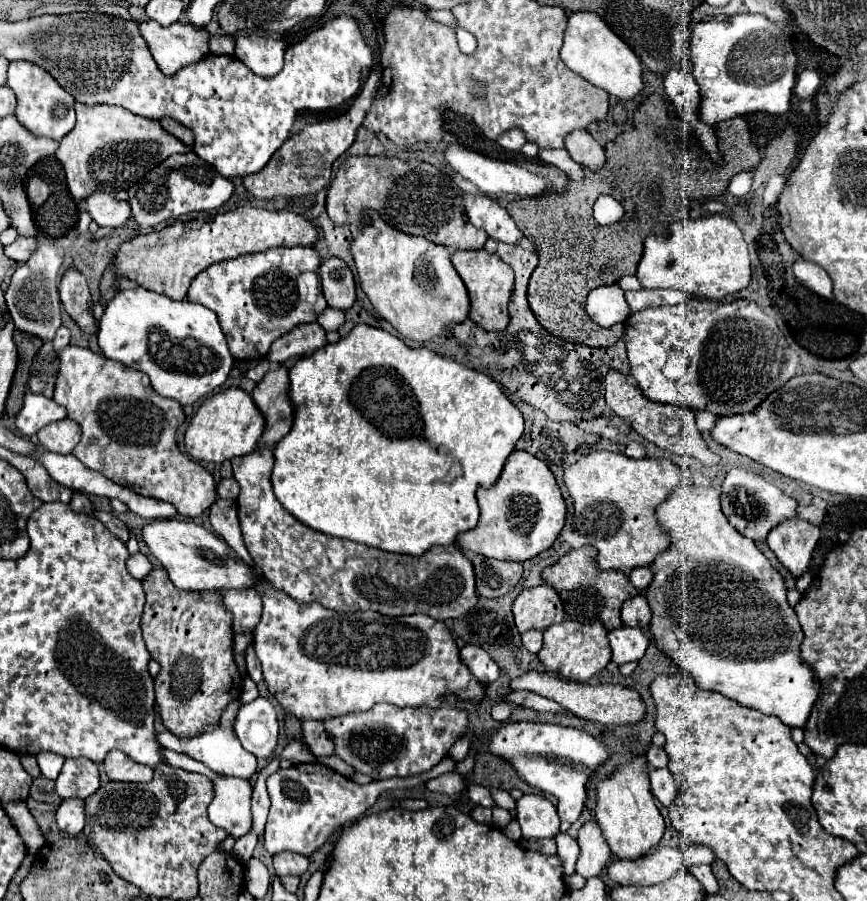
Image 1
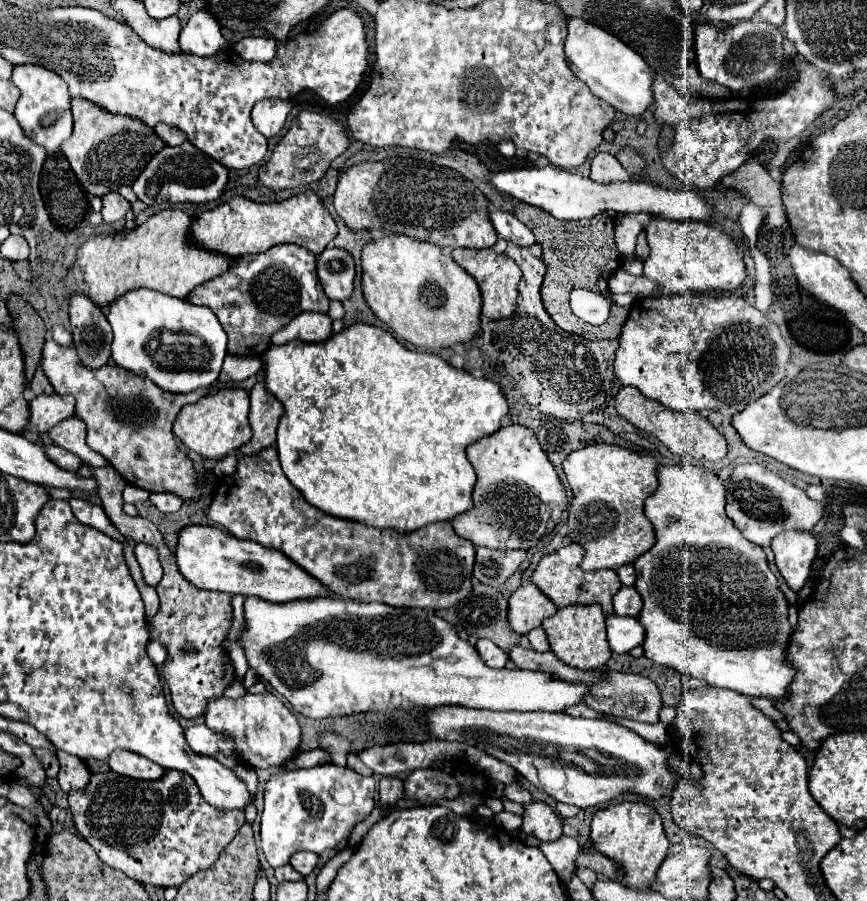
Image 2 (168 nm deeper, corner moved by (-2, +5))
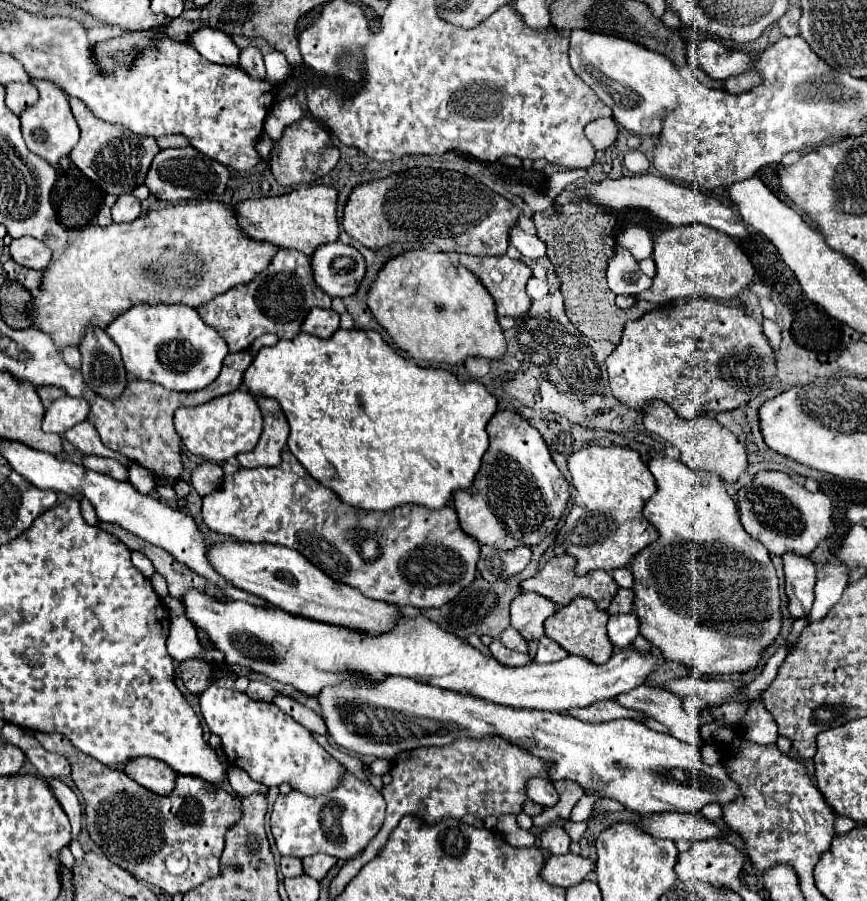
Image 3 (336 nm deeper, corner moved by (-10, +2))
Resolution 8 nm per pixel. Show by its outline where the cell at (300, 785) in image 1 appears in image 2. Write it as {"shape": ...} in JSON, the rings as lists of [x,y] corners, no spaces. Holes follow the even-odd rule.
{"shape":[[[321,764],[305,770],[279,770],[265,784],[265,810],[261,814],[261,848],[267,862],[277,868],[289,862],[295,852],[309,850],[321,854],[345,842],[355,824],[365,820],[375,806],[375,780],[337,764]]]}

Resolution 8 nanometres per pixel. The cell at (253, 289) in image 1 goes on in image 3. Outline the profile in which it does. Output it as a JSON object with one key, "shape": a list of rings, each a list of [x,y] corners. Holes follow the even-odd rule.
{"shape":[[[279,249],[269,267],[245,285],[231,287],[197,309],[199,317],[215,327],[229,345],[231,353],[247,351],[261,335],[275,333],[281,339],[299,335],[301,323],[313,307],[331,309],[331,297],[317,287],[311,259],[297,249]]]}

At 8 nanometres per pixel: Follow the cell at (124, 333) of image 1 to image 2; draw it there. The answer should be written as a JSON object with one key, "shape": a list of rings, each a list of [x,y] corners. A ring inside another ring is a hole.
{"shape":[[[131,290],[113,302],[105,316],[113,328],[113,360],[117,366],[131,370],[133,374],[147,376],[167,392],[193,392],[197,388],[211,386],[217,380],[223,358],[227,356],[227,336],[209,308],[195,306],[189,300],[169,298],[155,290]]]}

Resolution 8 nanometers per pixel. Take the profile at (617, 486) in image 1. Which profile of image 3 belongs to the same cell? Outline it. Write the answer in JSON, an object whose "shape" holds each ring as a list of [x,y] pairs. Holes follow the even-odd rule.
{"shape":[[[589,445],[579,449],[569,457],[569,473],[573,477],[573,487],[577,491],[577,497],[573,501],[573,507],[565,519],[563,529],[557,535],[557,543],[567,549],[569,555],[577,559],[575,571],[579,575],[585,575],[589,571],[613,571],[619,567],[625,567],[633,561],[633,557],[651,545],[659,533],[657,529],[643,517],[643,507],[649,501],[649,497],[657,491],[655,477],[651,475],[647,463],[639,457],[637,451],[629,447],[599,447]]]}

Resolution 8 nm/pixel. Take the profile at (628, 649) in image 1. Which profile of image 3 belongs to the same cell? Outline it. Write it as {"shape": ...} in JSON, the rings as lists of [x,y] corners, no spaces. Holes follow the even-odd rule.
{"shape":[[[635,613],[611,615],[607,623],[607,635],[617,649],[627,649],[639,637],[639,619]]]}

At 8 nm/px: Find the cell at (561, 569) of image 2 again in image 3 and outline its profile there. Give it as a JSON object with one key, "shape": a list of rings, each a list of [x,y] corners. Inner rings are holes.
{"shape":[[[567,553],[549,559],[545,563],[545,567],[535,577],[525,579],[521,587],[523,587],[523,591],[535,591],[535,593],[551,599],[553,603],[557,603],[561,607],[565,607],[569,603],[569,599],[575,599],[575,597],[591,597],[597,603],[597,607],[603,609],[603,611],[609,609],[613,597],[619,591],[619,585],[615,583],[615,579],[609,573],[605,573],[605,571],[591,571],[587,575],[577,575],[575,573],[575,557],[573,555],[567,555]]]}

